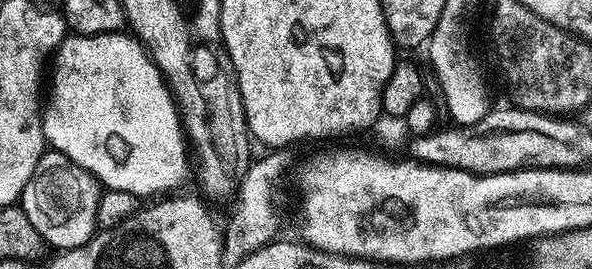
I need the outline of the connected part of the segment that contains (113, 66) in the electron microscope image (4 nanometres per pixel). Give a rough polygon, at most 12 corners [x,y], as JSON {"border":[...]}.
{"border":[[67,34],[47,144],[103,188],[186,179],[178,104],[133,34]]}

